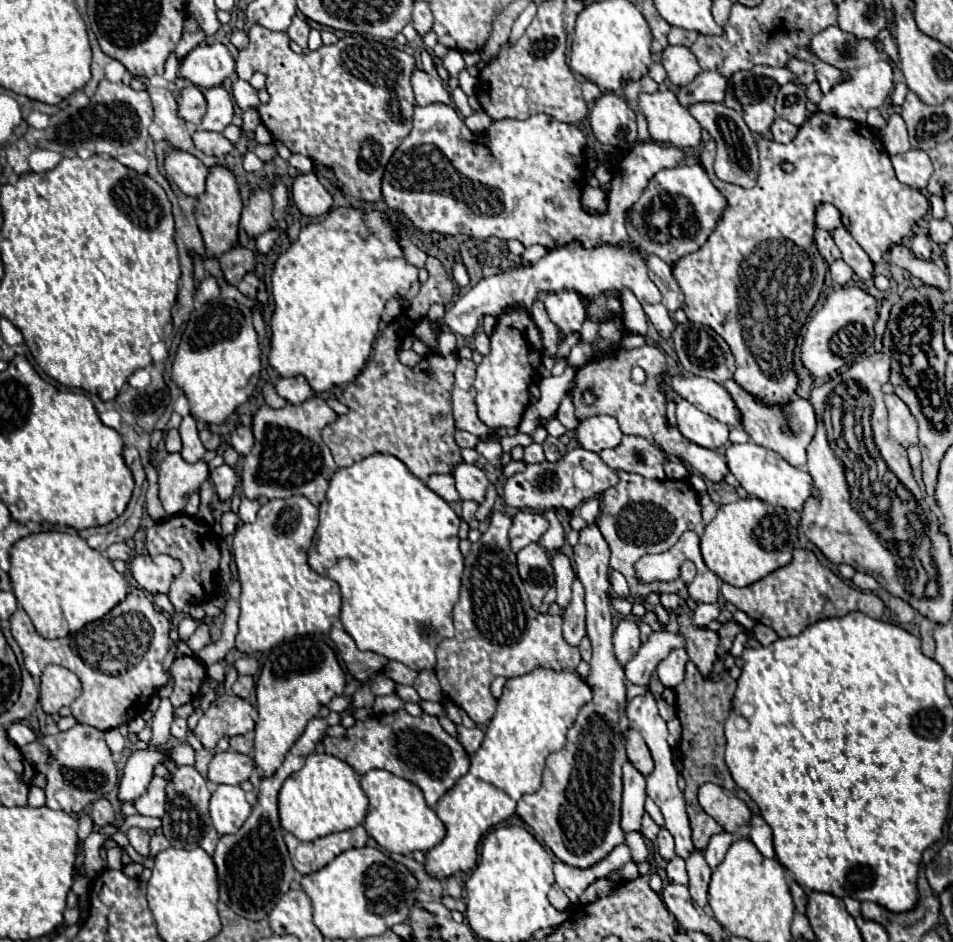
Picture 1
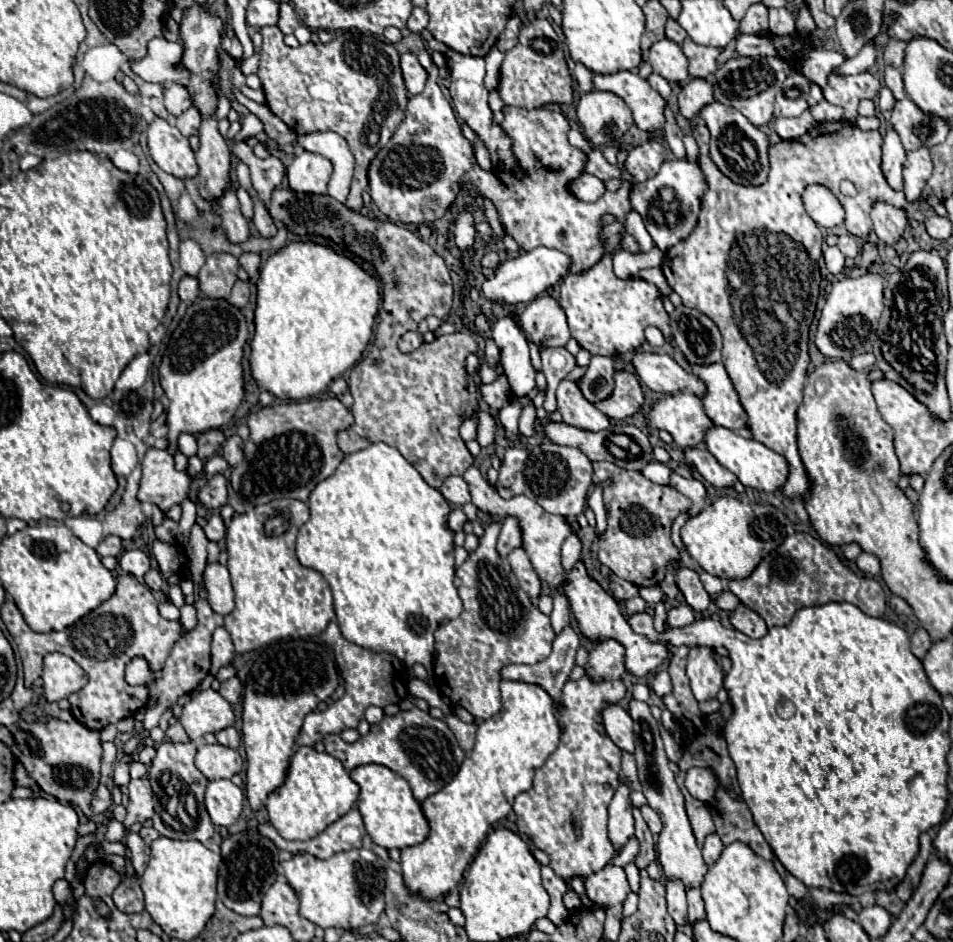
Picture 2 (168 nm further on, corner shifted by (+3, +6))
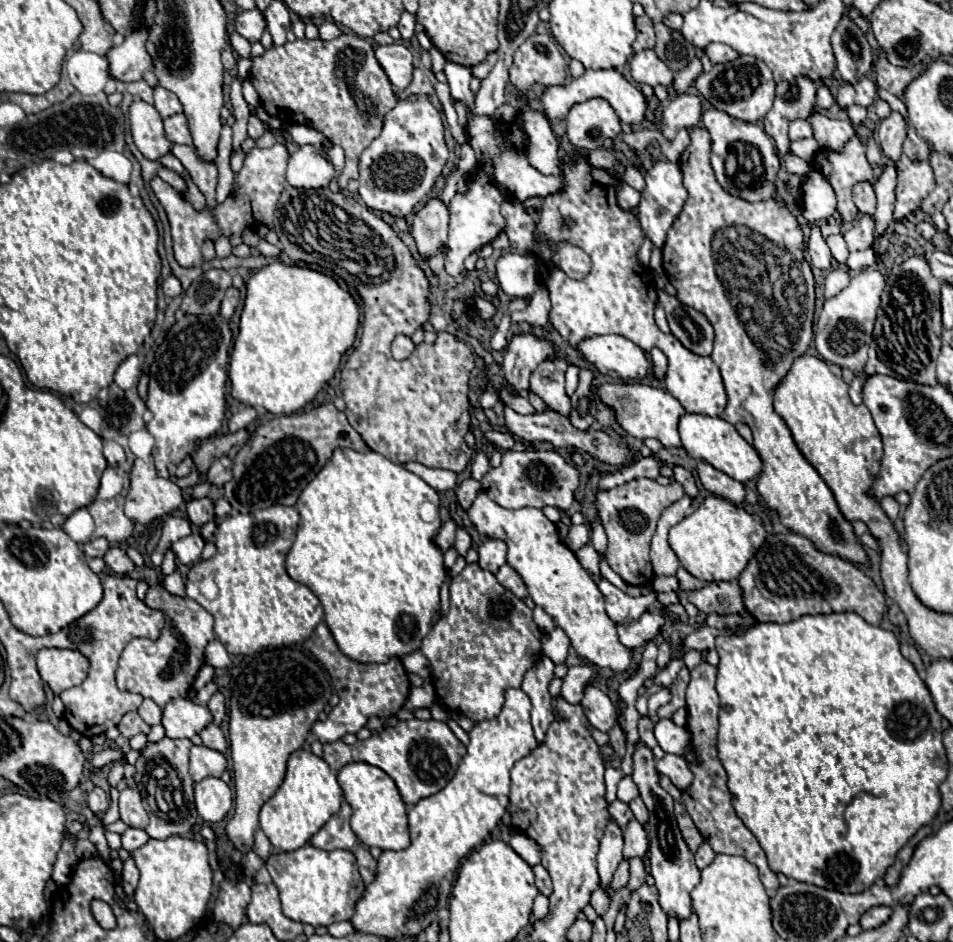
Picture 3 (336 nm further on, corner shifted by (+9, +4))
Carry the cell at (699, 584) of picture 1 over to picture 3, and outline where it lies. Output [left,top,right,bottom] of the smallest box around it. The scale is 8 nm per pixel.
[654,576,676,592]

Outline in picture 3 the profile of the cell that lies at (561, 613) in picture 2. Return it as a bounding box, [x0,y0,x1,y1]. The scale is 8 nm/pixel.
[542,628,570,664]

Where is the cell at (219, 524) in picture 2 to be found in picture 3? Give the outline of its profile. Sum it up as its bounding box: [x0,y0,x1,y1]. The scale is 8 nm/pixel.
[170,534,204,564]

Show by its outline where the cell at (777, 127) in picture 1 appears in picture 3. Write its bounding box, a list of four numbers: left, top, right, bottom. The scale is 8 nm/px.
[790,120,812,140]

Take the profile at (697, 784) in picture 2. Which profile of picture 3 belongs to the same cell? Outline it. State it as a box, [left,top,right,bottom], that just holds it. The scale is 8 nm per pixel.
[656,754,692,790]

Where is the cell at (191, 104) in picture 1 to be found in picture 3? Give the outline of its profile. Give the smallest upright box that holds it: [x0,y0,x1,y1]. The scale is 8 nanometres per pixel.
[154,86,182,118]

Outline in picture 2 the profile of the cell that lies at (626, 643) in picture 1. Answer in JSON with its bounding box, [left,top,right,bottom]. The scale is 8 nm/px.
[586,640,626,678]

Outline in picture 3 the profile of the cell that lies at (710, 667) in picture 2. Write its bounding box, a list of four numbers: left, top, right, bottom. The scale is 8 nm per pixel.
[682,660,780,894]

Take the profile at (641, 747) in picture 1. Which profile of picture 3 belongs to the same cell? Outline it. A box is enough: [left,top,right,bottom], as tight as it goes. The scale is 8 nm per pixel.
[580,684,616,732]

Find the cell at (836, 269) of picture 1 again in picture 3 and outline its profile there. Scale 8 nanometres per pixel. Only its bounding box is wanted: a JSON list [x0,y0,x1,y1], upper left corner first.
[808,222,832,270]

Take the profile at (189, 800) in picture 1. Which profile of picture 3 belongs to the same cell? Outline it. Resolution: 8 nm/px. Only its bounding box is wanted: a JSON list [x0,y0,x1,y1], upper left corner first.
[134,738,198,840]

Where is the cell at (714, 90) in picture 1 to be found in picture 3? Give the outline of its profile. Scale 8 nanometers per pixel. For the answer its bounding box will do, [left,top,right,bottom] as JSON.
[658,94,702,140]

